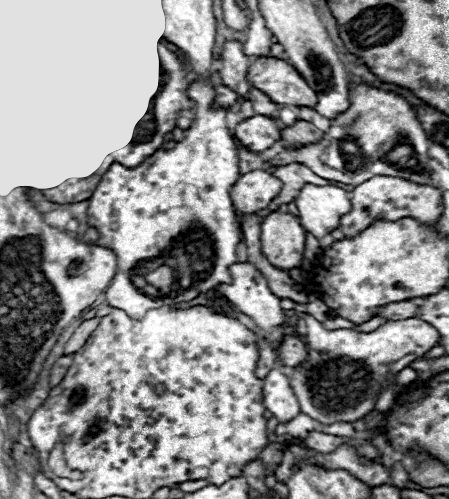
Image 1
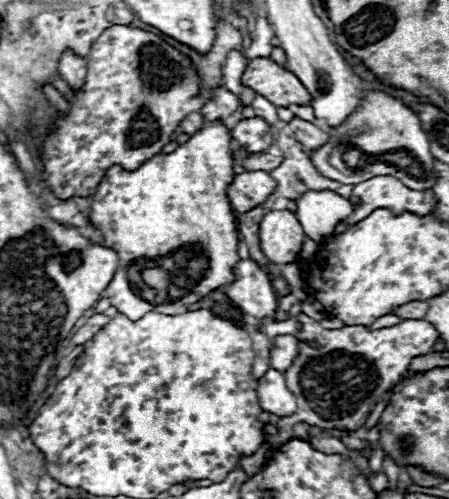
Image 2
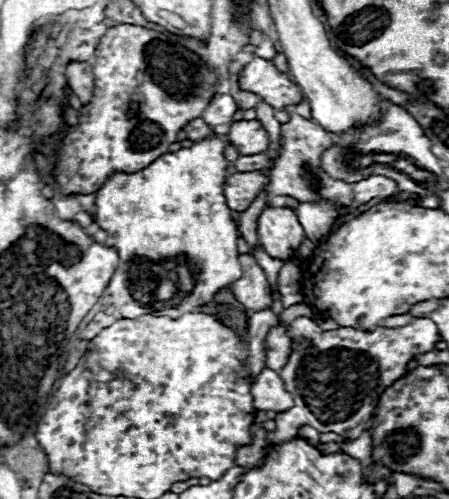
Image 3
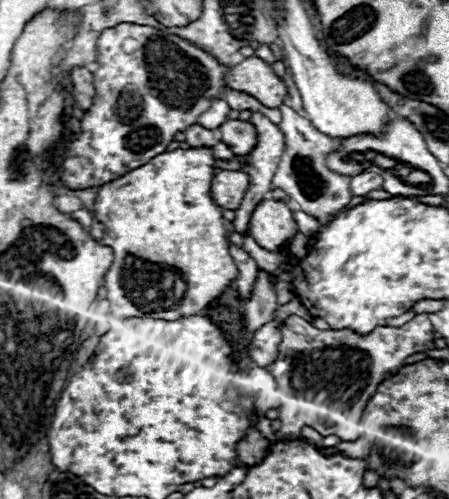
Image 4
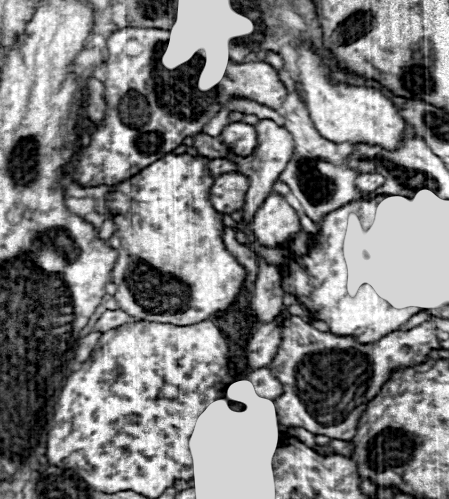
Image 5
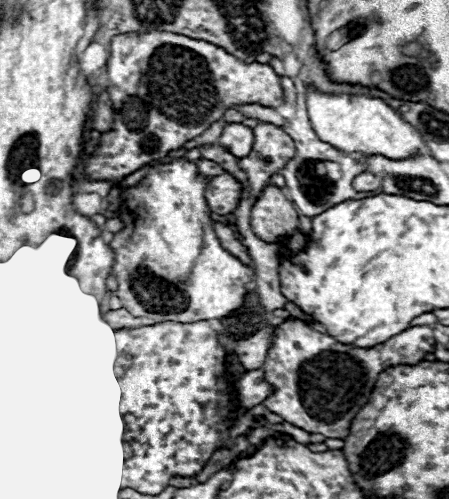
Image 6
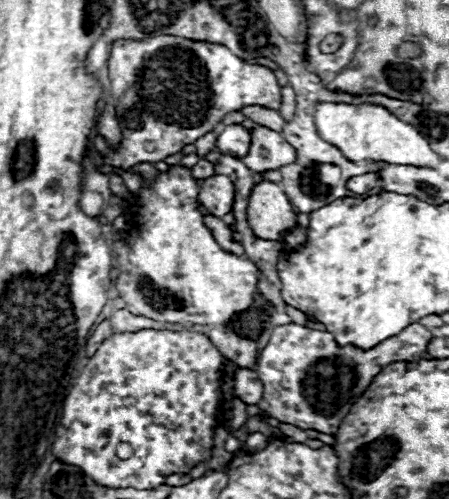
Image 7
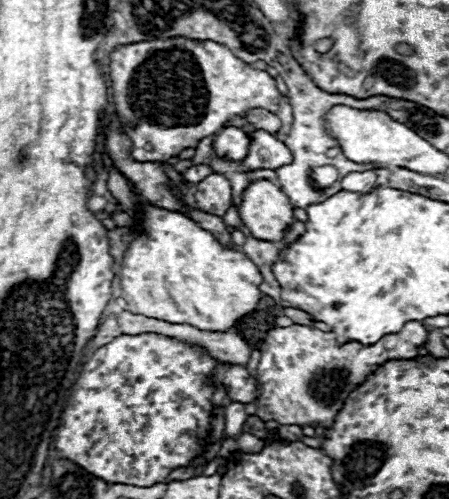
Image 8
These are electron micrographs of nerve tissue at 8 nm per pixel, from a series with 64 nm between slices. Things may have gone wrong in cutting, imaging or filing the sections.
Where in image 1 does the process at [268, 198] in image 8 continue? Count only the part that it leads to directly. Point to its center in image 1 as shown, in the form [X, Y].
[282, 236]

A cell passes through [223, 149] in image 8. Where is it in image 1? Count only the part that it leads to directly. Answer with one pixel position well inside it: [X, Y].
[259, 133]

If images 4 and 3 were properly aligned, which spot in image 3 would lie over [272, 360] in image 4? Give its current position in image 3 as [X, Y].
[277, 362]

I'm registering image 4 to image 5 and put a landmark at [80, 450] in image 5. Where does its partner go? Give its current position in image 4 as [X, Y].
[85, 452]

